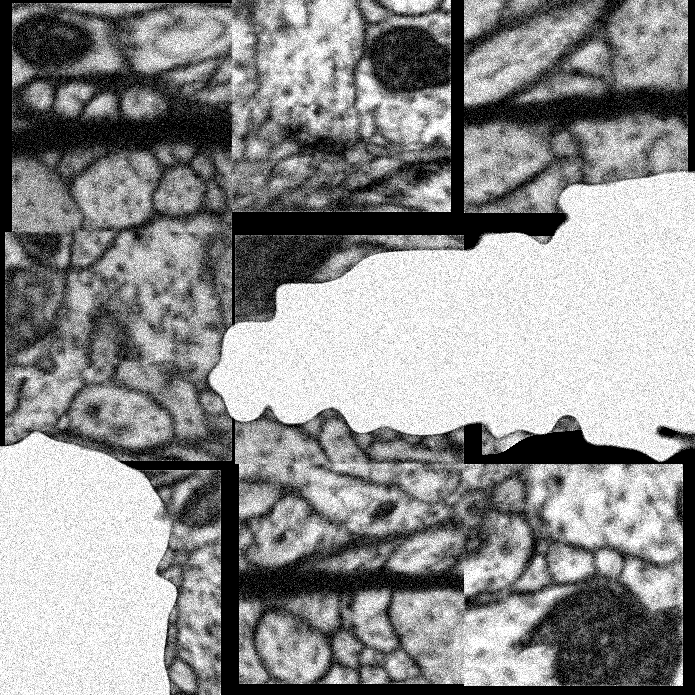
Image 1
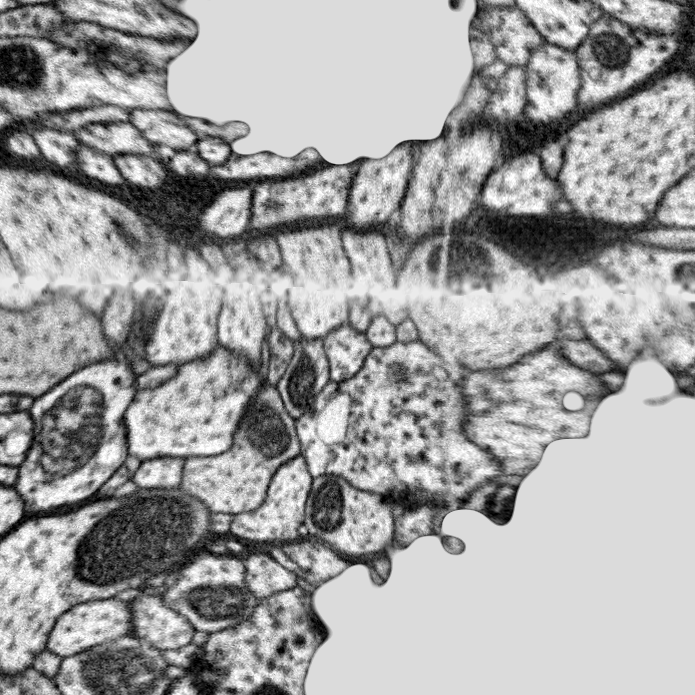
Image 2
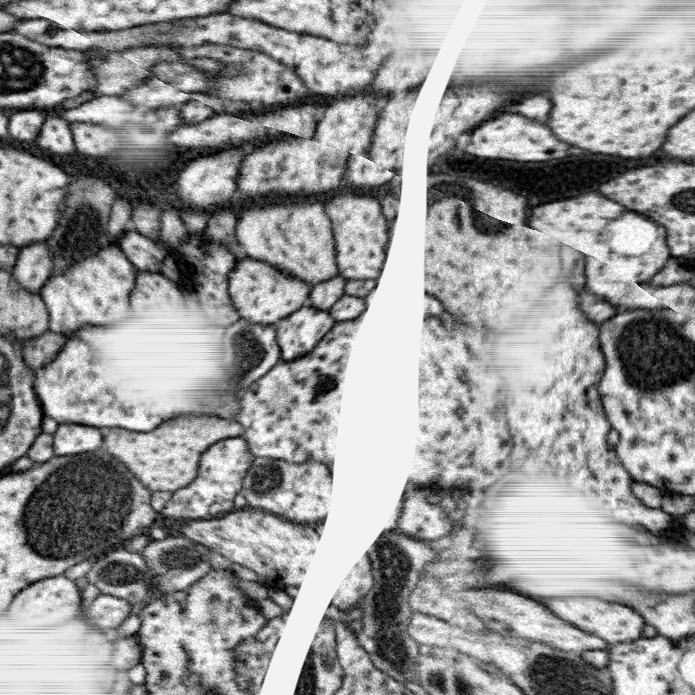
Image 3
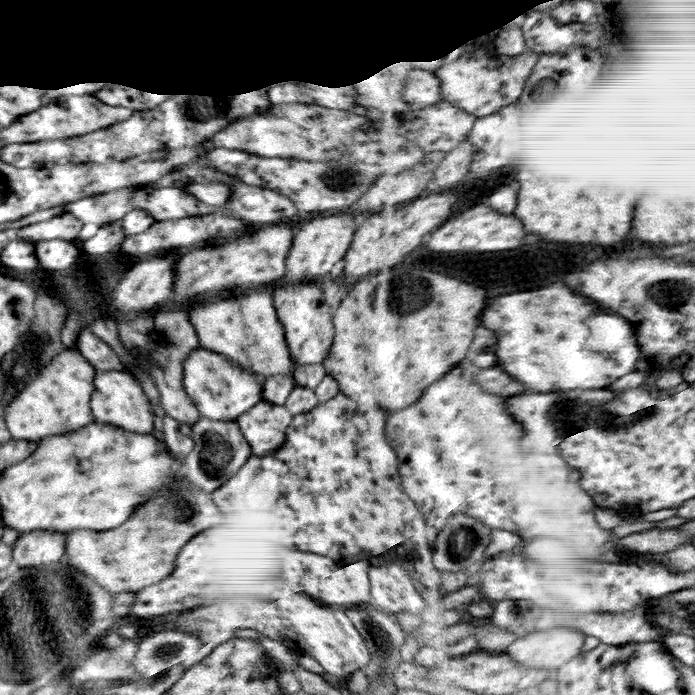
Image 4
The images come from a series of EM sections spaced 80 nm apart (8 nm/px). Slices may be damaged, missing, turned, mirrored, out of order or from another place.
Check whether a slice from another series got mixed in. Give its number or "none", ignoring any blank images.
none

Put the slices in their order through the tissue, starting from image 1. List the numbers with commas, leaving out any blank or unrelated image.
1, 3, 4, 2

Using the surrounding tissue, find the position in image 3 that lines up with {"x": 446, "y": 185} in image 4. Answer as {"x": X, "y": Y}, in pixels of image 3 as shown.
{"x": 469, "y": 86}

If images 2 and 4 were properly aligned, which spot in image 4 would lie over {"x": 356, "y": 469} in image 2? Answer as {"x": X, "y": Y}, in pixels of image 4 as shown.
{"x": 296, "y": 535}

